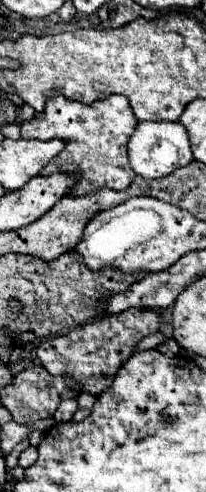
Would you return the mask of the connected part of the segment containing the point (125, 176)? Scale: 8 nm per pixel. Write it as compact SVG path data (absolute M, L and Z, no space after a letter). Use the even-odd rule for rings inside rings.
M110 95L108 99L102 99L100 103L94 103L92 107L84 107L82 103L72 103L64 97L52 97L46 103L46 109L42 115L26 121L22 125L22 137L24 139L64 139L66 149L54 157L52 163L48 163L42 173L72 173L80 171L82 179L72 189L72 195L86 195L98 189L126 189L132 179L136 177L134 169L128 163L128 141L134 133L138 121L132 113L132 107L124 95Z

